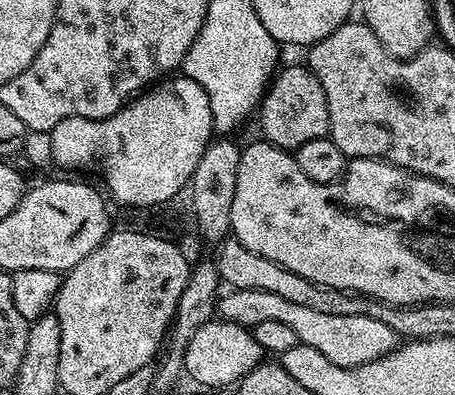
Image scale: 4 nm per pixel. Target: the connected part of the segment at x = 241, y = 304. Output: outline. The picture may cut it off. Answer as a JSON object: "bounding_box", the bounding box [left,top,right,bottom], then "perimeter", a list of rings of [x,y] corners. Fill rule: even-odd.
{"bounding_box":[218,290,398,368],"perimeter":[[[228,290],[219,297],[218,312],[221,317],[251,330],[258,322],[283,322],[290,326],[294,334],[298,334],[300,343],[314,346],[318,354],[330,358],[334,366],[357,368],[366,362],[374,362],[398,347],[398,337],[386,322],[378,322],[378,318],[369,316],[347,316],[346,314],[322,314],[318,310],[310,310],[307,306],[289,302],[278,294],[266,294],[266,290]]]}

